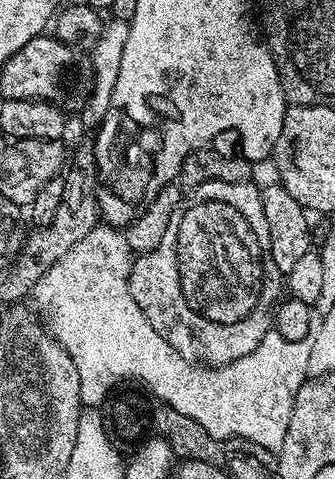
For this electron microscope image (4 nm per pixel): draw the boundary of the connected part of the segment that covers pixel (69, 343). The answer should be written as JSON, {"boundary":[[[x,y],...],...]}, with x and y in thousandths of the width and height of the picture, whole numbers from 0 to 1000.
{"boundary":[[[293,468],[281,480],[260,484],[260,493],[248,493],[248,501],[236,501],[236,509],[224,509],[224,518],[212,518],[212,526],[200,526],[200,534],[176,541],[93,608],[96,628],[125,630],[146,653],[143,678],[155,704],[206,737],[224,777],[236,777],[245,841],[257,850],[299,850],[328,829],[325,812],[346,797],[400,789],[436,806],[424,808],[454,829],[487,835],[522,852],[522,860],[546,860],[546,868],[582,877],[582,885],[603,889],[636,914],[734,914],[761,927],[785,927],[785,935],[800,939],[839,939],[869,885],[881,827],[919,783],[928,704],[884,714],[845,710],[845,701],[806,693],[785,701],[761,735],[675,764],[633,766],[567,756],[522,735],[522,727],[510,727],[510,718],[499,718],[463,685],[451,685],[439,660],[427,660],[427,647],[403,635],[385,599],[400,537],[370,486],[352,474]]]}

